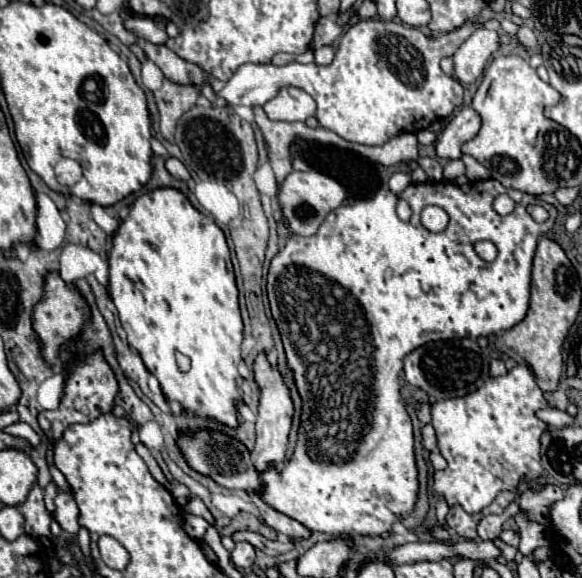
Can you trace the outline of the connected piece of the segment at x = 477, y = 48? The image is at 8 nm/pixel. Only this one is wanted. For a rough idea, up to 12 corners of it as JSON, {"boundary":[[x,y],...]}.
{"boundary":[[475,30],[453,56],[457,80],[481,78],[497,32]]}

